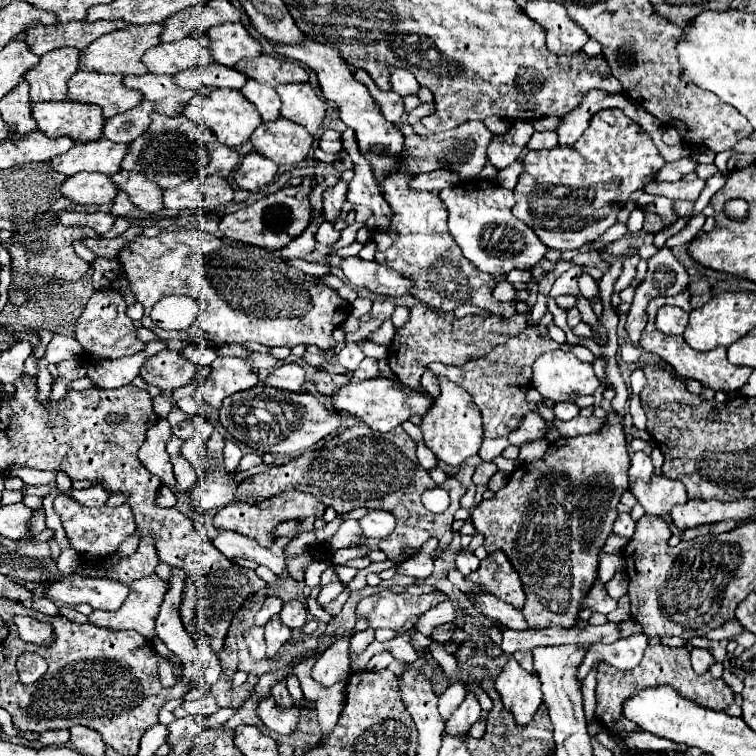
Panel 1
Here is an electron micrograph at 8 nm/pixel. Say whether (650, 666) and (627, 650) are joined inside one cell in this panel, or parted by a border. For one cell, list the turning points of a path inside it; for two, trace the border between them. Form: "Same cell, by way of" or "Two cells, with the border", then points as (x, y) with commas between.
Two cells, with the border (599, 663), (606, 660), (610, 666), (614, 666), (614, 668), (623, 671), (634, 669), (642, 661), (645, 651), (647, 650), (647, 647), (649, 645)

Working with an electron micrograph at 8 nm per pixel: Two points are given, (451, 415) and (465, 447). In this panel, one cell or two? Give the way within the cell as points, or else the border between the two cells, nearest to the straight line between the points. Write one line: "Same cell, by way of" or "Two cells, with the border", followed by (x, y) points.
Same cell, by way of (453, 430)

